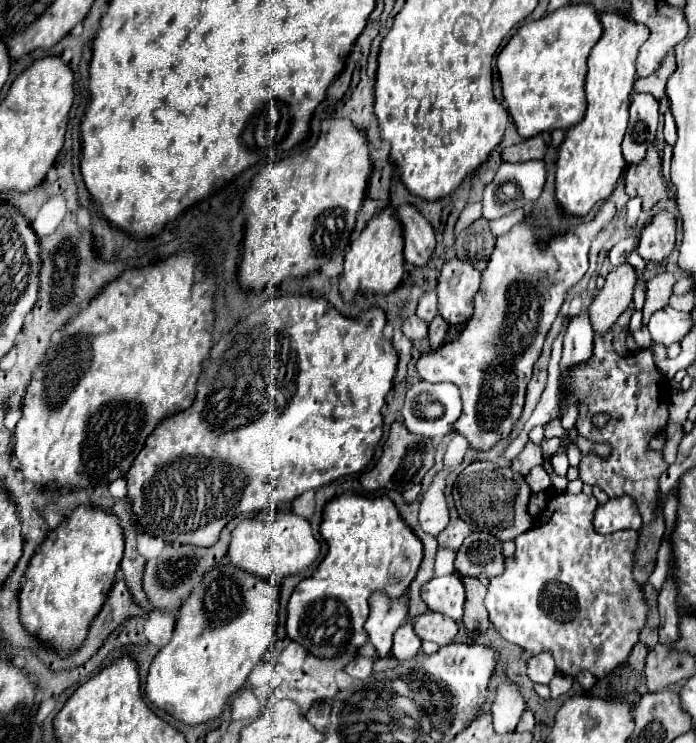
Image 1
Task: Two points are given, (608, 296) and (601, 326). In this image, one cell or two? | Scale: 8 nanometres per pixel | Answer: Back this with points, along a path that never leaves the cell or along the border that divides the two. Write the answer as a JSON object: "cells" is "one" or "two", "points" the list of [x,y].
{"cells":"one","points":[[601,310]]}

